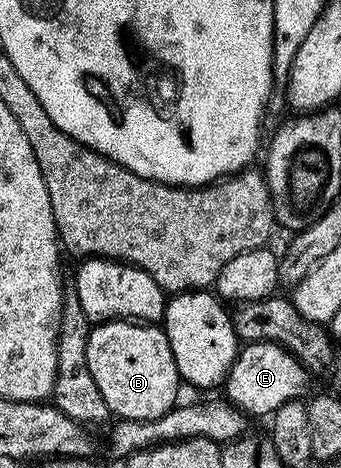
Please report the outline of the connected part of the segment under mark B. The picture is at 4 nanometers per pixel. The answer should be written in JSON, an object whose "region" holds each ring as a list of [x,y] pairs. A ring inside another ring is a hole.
{"region":[[[105,320],[88,333],[86,362],[90,376],[113,417],[156,420],[177,403],[182,381],[163,327],[152,322]]]}

